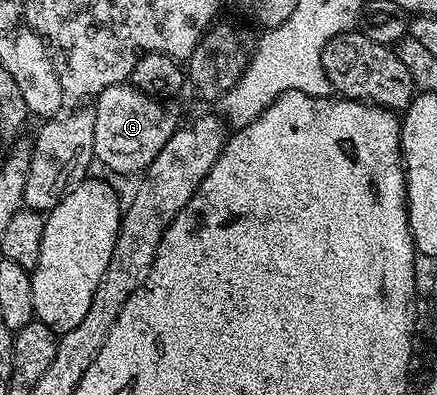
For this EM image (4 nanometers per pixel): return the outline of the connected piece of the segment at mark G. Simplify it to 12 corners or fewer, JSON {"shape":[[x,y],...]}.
{"shape":[[130,82],[94,100],[95,159],[146,171],[181,118]]}

